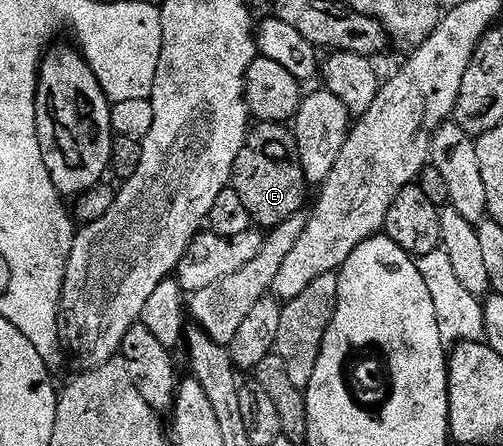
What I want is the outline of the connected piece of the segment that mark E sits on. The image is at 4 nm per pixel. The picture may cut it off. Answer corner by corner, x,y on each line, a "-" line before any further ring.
256,122
247,132
247,139
243,142
241,153
237,153
231,174
230,186
241,196
241,201
245,201
252,224
263,229
289,221
289,217
300,214
308,206
309,184
305,169
301,169
295,132
290,126
283,126
282,122

